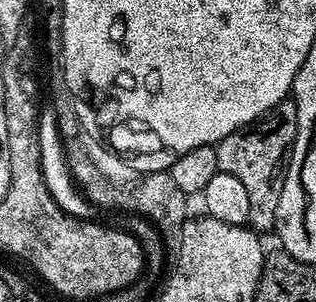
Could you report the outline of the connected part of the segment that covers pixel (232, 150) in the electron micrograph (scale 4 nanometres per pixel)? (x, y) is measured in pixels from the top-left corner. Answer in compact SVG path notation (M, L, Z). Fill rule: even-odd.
M286 97L265 115L251 121L246 127L235 129L215 144L218 168L231 173L231 177L236 177L247 189L251 204L248 226L258 233L272 232L277 226L279 193L283 193L283 181L296 136L297 104Z

